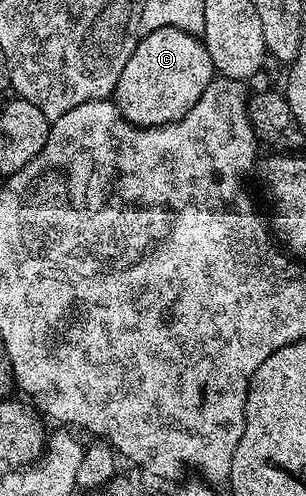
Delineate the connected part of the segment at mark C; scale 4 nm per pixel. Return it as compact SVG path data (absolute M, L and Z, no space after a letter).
M162 27L156 31L146 32L139 44L133 49L125 69L115 86L113 102L135 127L163 127L166 123L175 123L205 93L216 74L211 64L209 53L202 38L185 33L176 27Z

